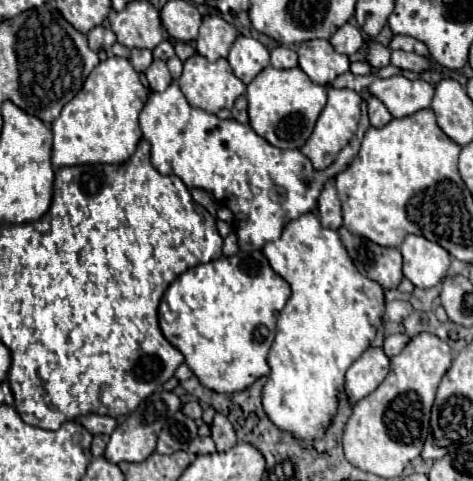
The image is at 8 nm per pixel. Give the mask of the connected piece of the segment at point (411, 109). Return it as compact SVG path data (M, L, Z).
M350 71L336 77L332 83L334 87L348 87L358 93L366 93L372 97L378 97L386 109L392 113L392 117L408 117L420 109L430 107L430 101L434 97L434 87L422 79L410 81L402 75L380 79L376 75L352 75Z

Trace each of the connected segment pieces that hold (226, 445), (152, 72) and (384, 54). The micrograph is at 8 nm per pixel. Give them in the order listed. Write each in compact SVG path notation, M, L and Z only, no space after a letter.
M216 413L214 423L212 423L212 439L214 439L216 449L218 449L220 453L232 449L232 447L236 445L236 441L238 441L232 423L230 423L224 415L220 415L220 413Z
M156 59L150 65L150 69L146 71L146 79L148 79L152 91L164 91L172 83L172 75L170 75L166 63L160 61L160 59Z
M368 41L368 51L366 51L366 61L380 69L380 67L386 67L390 63L390 49L376 43L376 41Z

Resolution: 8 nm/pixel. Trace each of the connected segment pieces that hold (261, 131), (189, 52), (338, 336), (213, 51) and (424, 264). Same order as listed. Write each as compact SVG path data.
M270 65L248 85L246 99L250 125L260 137L280 149L300 149L308 141L316 119L326 105L326 87L314 85L298 67L276 69Z
M176 41L176 43L174 43L174 49L176 49L176 55L178 55L178 59L180 59L182 63L196 53L194 47L192 47L190 43L184 43L184 41Z
M314 213L290 221L278 239L266 243L264 255L270 261L270 267L290 283L292 295L278 315L274 345L268 353L270 375L262 387L262 409L280 431L288 431L294 439L318 439L324 437L334 413L338 411L338 393L344 389L348 367L370 347L382 325L384 289L376 281L358 273L338 237L338 231L322 227Z
M208 15L200 25L200 35L196 39L196 51L208 61L228 57L230 45L236 41L238 31L234 25L226 23L222 17Z
M406 235L400 253L404 257L402 273L418 289L436 287L450 267L450 253L422 235Z

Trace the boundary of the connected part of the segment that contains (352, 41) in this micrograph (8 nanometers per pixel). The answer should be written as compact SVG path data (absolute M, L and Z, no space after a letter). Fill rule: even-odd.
M346 23L330 37L330 43L338 53L352 55L352 53L362 49L364 37L362 37L362 31L358 27L354 27L352 23Z

